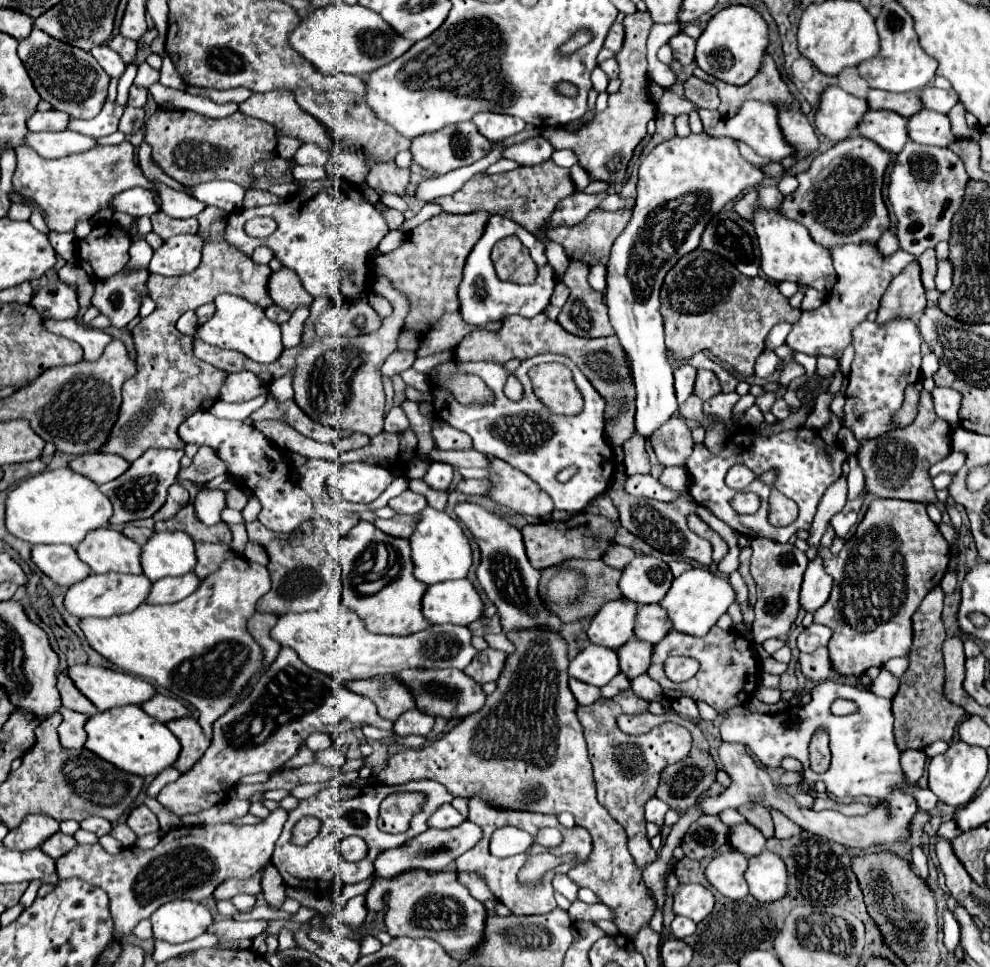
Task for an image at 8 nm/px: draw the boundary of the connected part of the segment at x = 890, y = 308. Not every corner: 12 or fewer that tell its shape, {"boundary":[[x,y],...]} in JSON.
{"boundary":[[918,263],[886,289],[876,323],[908,317],[918,326],[927,300]]}

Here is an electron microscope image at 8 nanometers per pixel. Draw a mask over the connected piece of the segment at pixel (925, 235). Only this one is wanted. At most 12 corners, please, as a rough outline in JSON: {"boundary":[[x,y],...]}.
{"boundary":[[906,143],[888,199],[904,251],[950,239],[970,177],[950,149]]}

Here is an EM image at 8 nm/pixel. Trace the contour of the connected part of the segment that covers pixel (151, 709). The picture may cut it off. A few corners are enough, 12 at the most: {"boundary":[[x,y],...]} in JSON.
{"boundary":[[154,695],[140,707],[160,723],[188,717],[178,699]]}

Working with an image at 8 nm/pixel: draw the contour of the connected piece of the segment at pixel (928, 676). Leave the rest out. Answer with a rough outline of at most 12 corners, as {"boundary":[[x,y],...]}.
{"boundary":[[944,591],[912,615],[910,667],[892,699],[900,751],[950,741],[968,717],[946,701]]}

